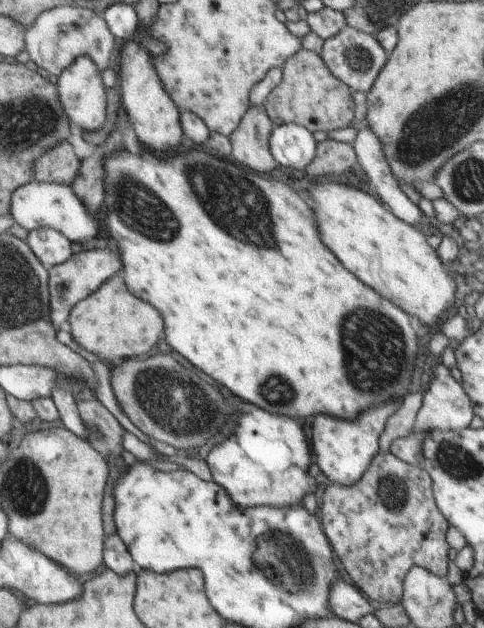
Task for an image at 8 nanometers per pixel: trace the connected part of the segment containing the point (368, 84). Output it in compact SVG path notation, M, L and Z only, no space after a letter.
M346 26L335 36L325 39L320 56L332 75L345 83L352 93L362 91L364 94L370 91L377 75L389 58L387 51L374 35L366 34L350 26Z

